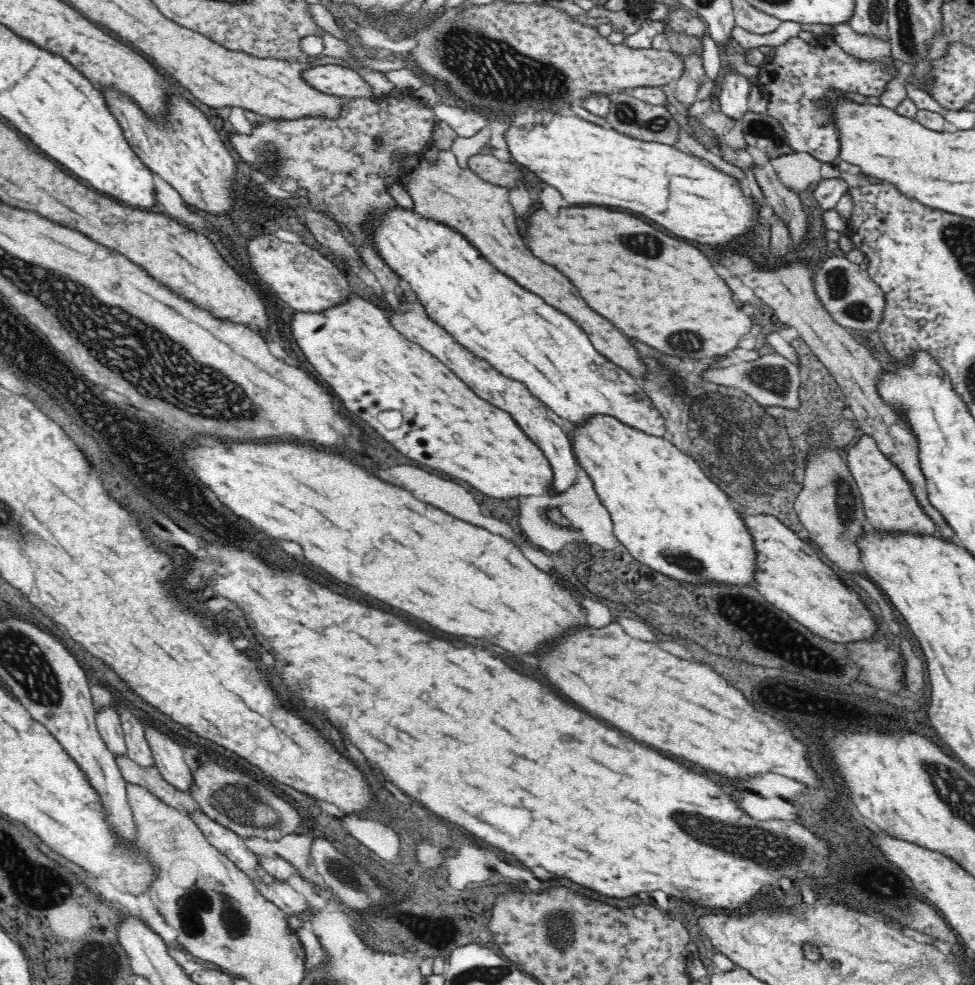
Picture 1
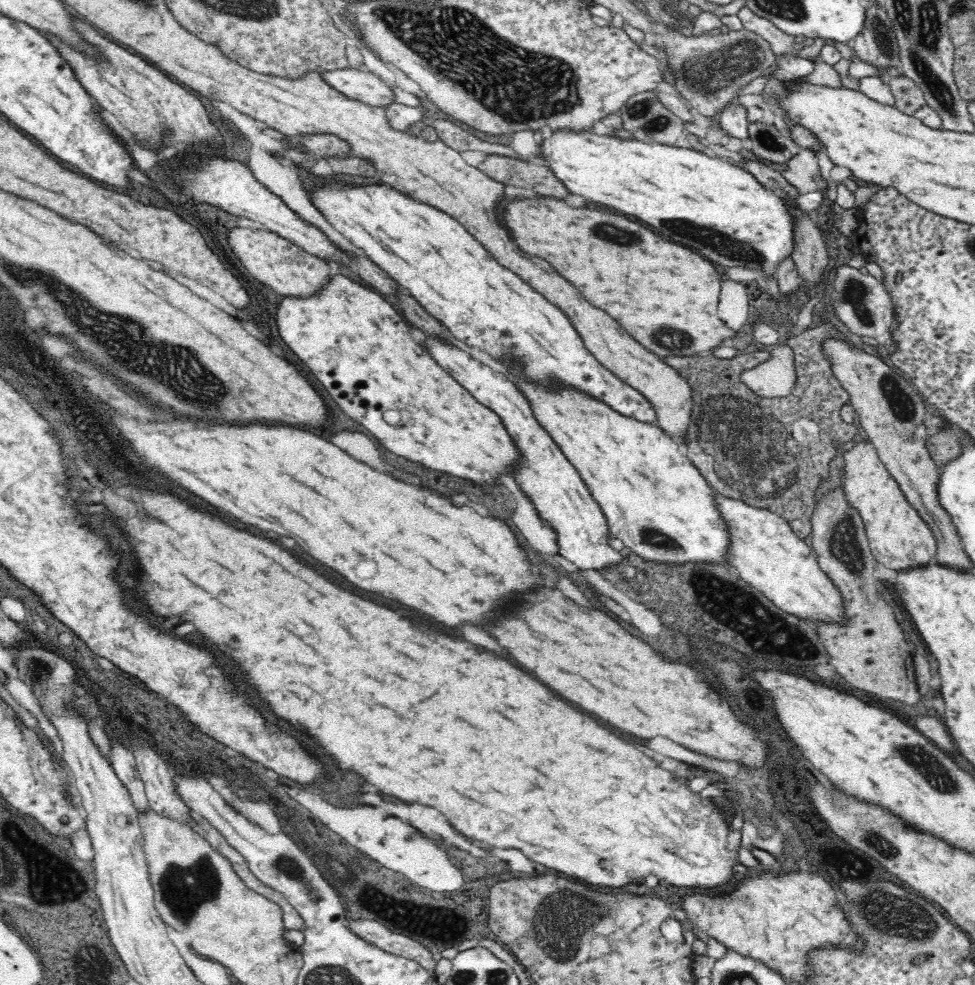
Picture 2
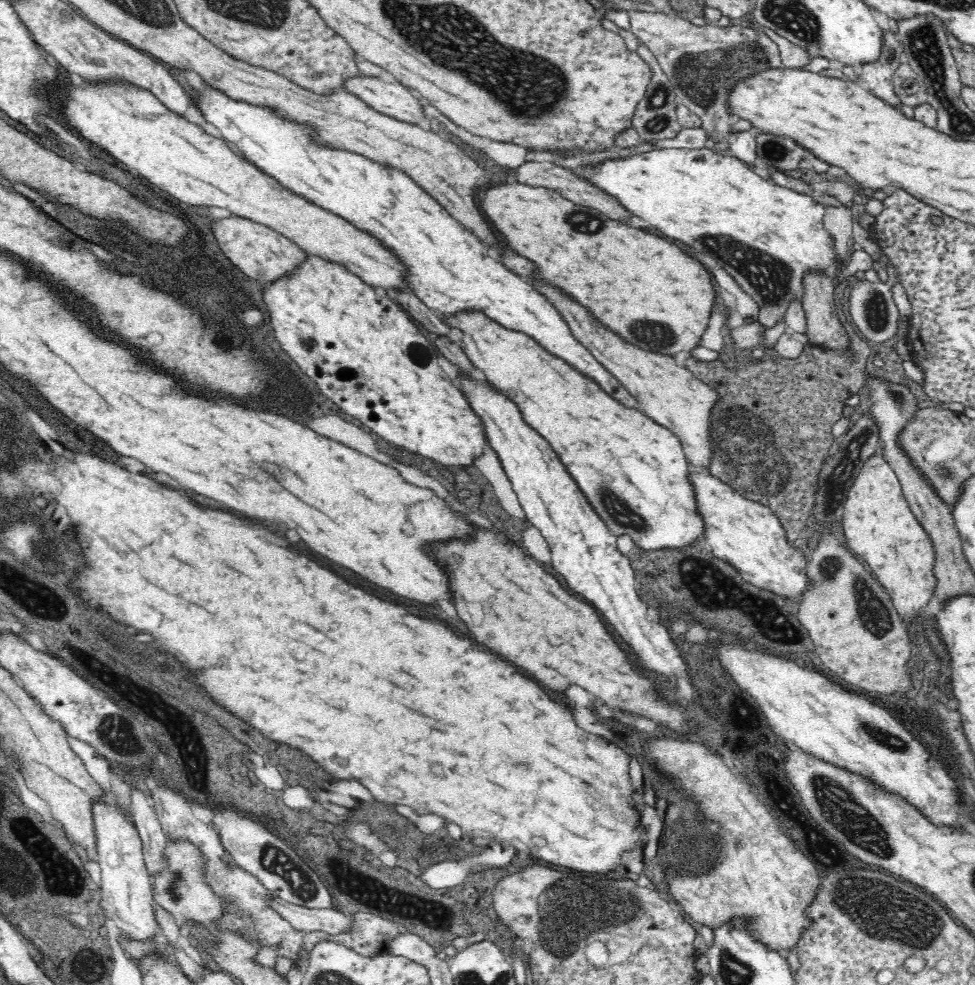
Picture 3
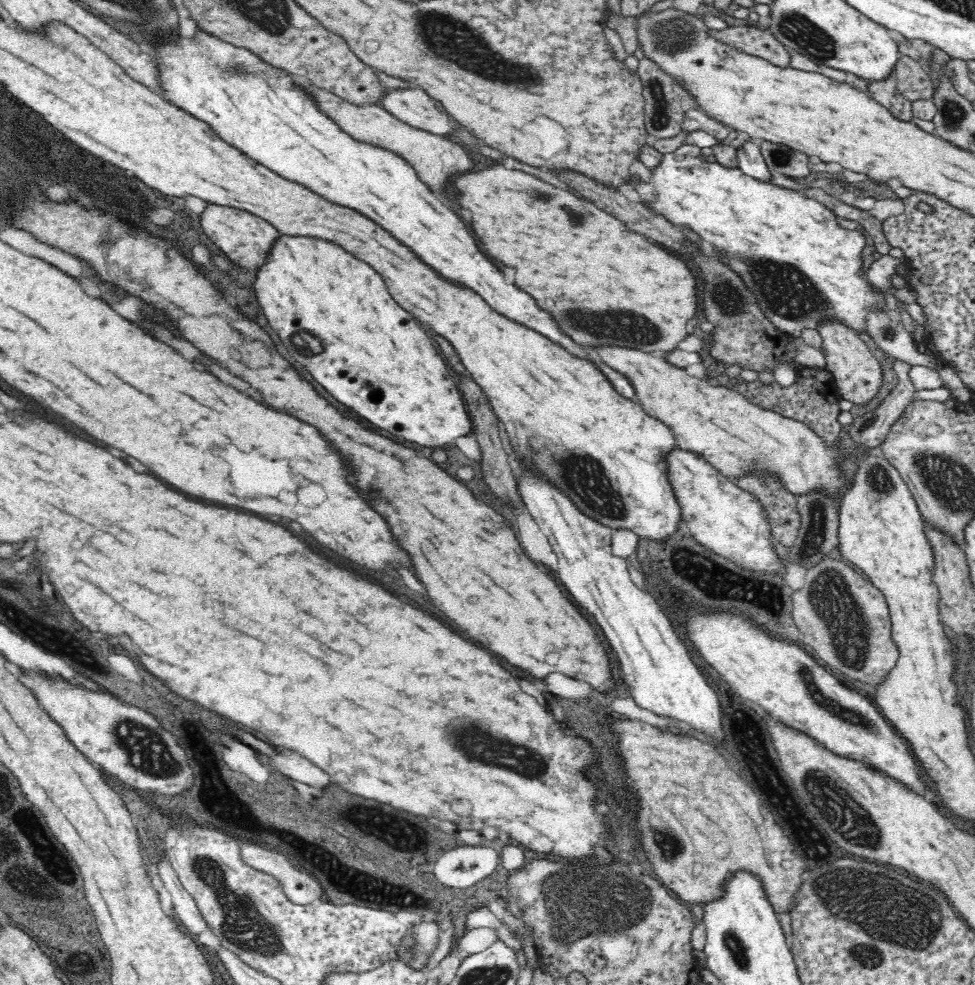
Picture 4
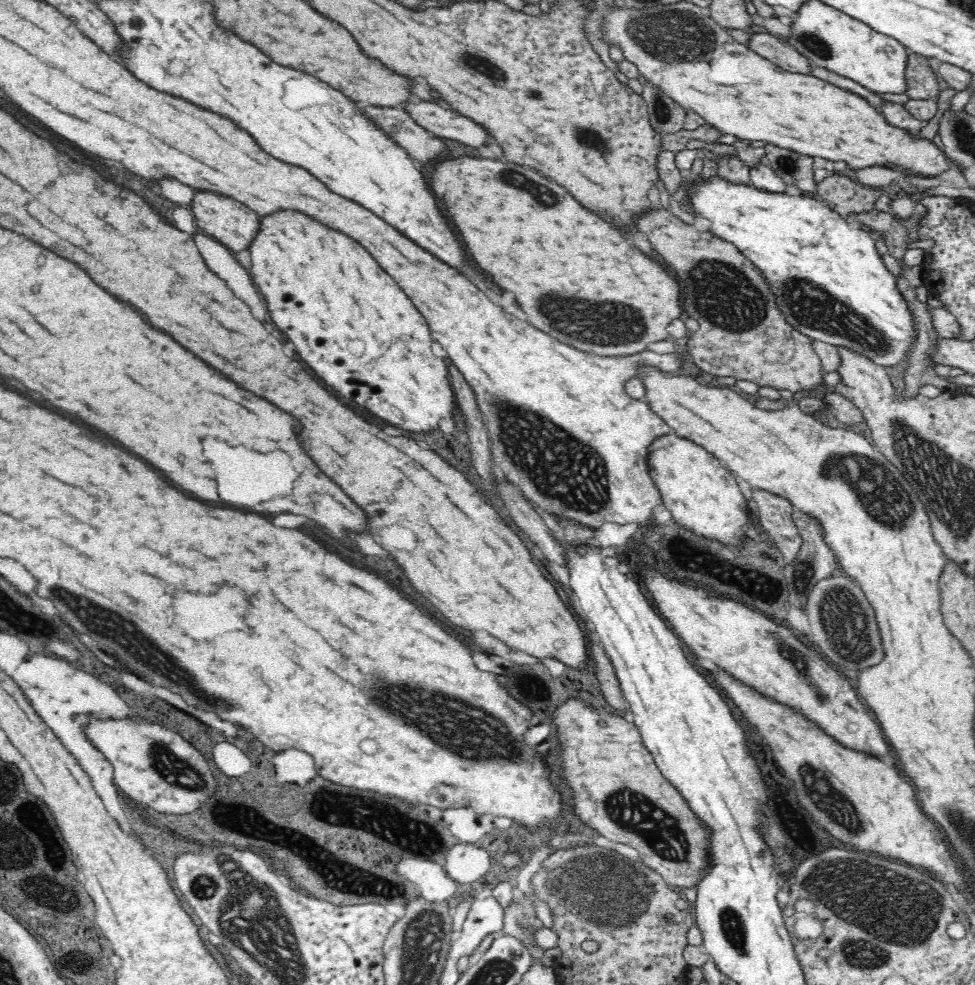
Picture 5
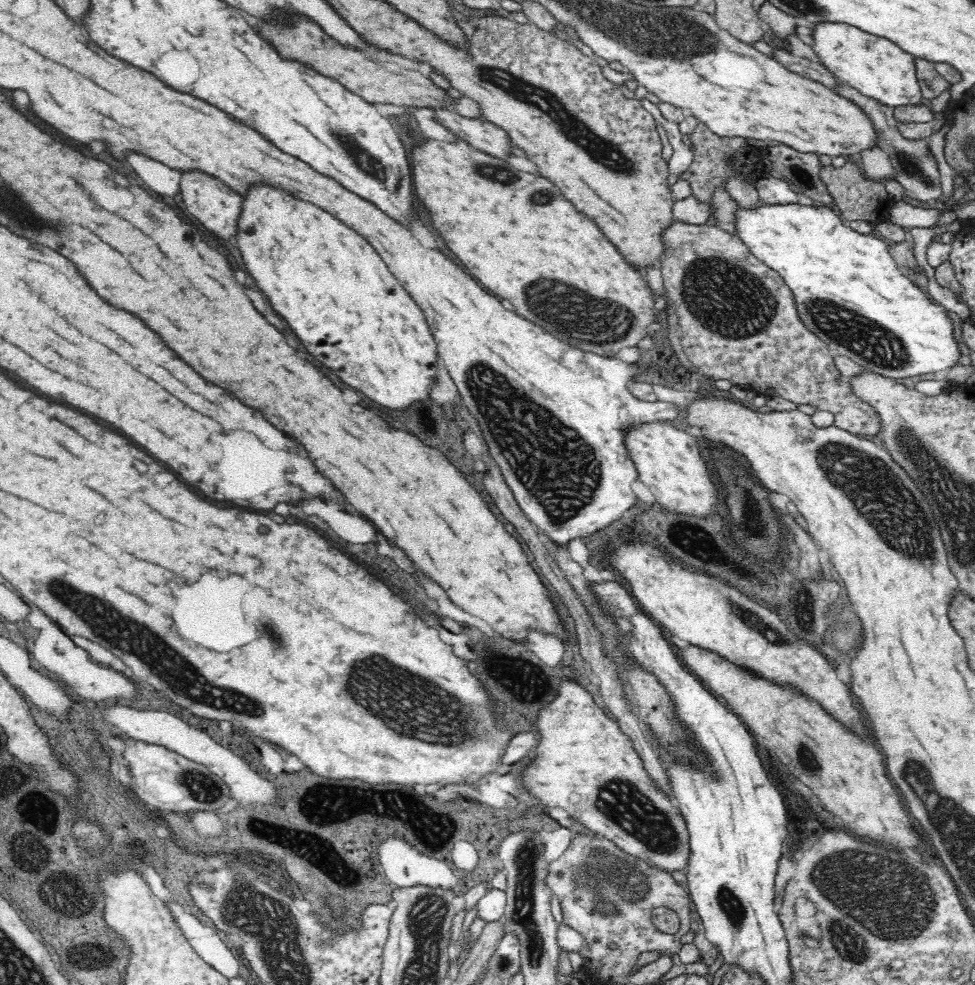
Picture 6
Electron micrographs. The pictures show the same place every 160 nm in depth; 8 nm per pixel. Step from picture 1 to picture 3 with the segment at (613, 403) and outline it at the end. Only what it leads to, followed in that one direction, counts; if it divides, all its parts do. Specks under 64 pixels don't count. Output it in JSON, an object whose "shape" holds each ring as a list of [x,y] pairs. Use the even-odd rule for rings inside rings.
{"shape":[[[201,78],[200,88],[192,90],[192,100],[196,102],[204,120],[218,128],[223,140],[236,144],[236,148],[244,152],[246,159],[266,174],[276,178],[282,186],[381,238],[382,242],[394,250],[394,253],[409,266],[410,290],[431,309],[436,309],[438,314],[449,315],[462,309],[480,309],[490,319],[494,319],[506,328],[522,331],[534,337],[550,353],[558,355],[588,377],[593,378],[605,392],[612,395],[614,399],[618,399],[618,402],[639,410],[634,396],[630,395],[619,380],[571,333],[562,315],[558,310],[554,310],[556,307],[548,304],[532,286],[524,284],[518,276],[514,276],[514,272],[510,272],[506,266],[496,262],[490,256],[486,244],[478,240],[478,236],[470,234],[462,224],[458,224],[434,197],[402,169],[351,150],[322,143],[320,138],[317,138],[317,130],[309,123],[286,117],[278,113],[274,107],[264,103],[258,105],[258,103],[230,98],[222,89],[210,85]]]}

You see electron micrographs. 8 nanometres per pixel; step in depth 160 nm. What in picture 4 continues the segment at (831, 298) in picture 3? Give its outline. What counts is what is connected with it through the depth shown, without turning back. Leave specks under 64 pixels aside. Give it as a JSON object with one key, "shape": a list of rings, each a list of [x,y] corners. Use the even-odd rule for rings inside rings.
{"shape":[[[824,322],[818,326],[817,331],[822,336],[824,354],[826,359],[825,368],[832,375],[840,400],[849,400],[856,406],[868,406],[878,392],[882,390],[882,366],[870,352],[868,346],[855,332],[841,322]]]}

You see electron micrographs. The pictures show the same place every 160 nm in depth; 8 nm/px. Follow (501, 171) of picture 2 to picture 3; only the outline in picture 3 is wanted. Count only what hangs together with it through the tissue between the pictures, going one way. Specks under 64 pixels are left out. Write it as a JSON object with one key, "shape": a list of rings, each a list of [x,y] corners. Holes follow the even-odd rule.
{"shape":[[[525,162],[522,166],[516,168],[513,172],[516,174],[516,178],[520,182],[525,184],[532,184],[532,186],[546,186],[546,188],[552,188],[552,190],[558,190],[564,198],[580,204],[580,206],[590,206],[590,208],[596,208],[600,210],[602,214],[606,214],[608,218],[612,220],[624,220],[624,222],[630,222],[634,216],[630,216],[630,210],[626,210],[626,206],[612,194],[606,194],[604,190],[600,190],[596,184],[588,182],[586,178],[580,178],[580,174],[576,174],[574,170],[568,170],[568,168],[562,168],[562,166],[556,166],[554,162]]]}

